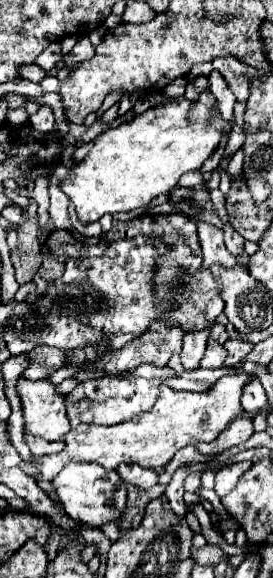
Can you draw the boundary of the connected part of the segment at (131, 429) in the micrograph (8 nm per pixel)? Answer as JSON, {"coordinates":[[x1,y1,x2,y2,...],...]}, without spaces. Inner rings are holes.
{"coordinates":[[235,372,219,378,207,392,179,392,161,384,161,392,155,406,149,412,137,416,135,420,117,426,79,424,77,428,69,430,63,438,67,442,67,448,63,452,39,458,39,476,43,480,53,480,53,476,67,462,95,462,111,470,115,470,121,462,139,464,143,468,161,468,171,460,171,456,179,448,197,442,211,442,217,438,219,432,223,432,231,424,231,420,243,416,245,412,239,398,247,382,251,382,253,378,253,374],[205,416,207,420,203,420]]}

